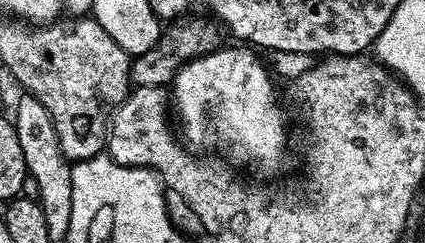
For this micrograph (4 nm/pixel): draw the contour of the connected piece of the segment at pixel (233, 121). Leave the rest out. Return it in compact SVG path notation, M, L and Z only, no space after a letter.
M219 47L203 57L187 61L175 73L172 109L178 112L181 136L191 146L223 149L242 165L254 164L274 173L286 153L286 121L274 94L274 81L253 48L226 48Z

